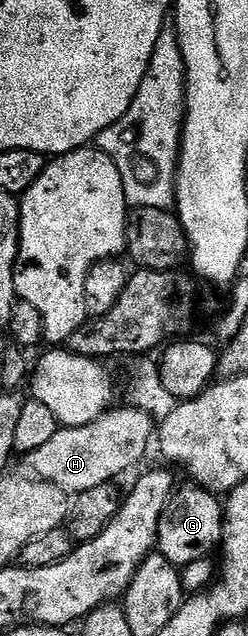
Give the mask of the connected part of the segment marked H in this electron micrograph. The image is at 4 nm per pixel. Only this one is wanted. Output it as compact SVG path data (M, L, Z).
M133 407L118 408L107 409L106 412L100 414L96 420L87 425L72 427L71 429L59 428L58 433L52 435L52 439L48 439L48 443L44 443L44 447L40 447L40 451L25 454L24 461L26 461L27 467L31 469L27 470L37 480L52 483L64 490L67 495L88 491L92 487L111 484L115 479L118 479L114 477L128 472L145 455L146 448L150 445L150 436L153 438L156 433L156 422L151 414Z

